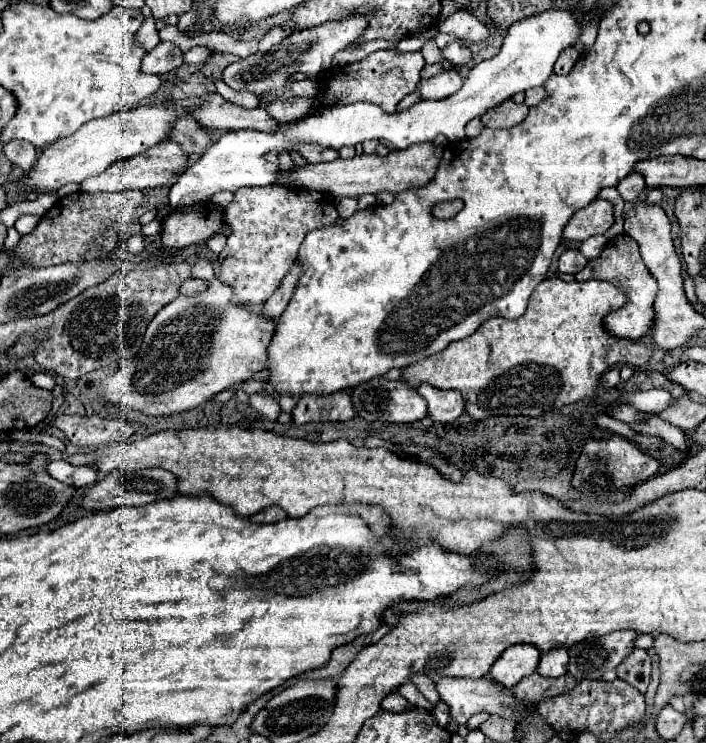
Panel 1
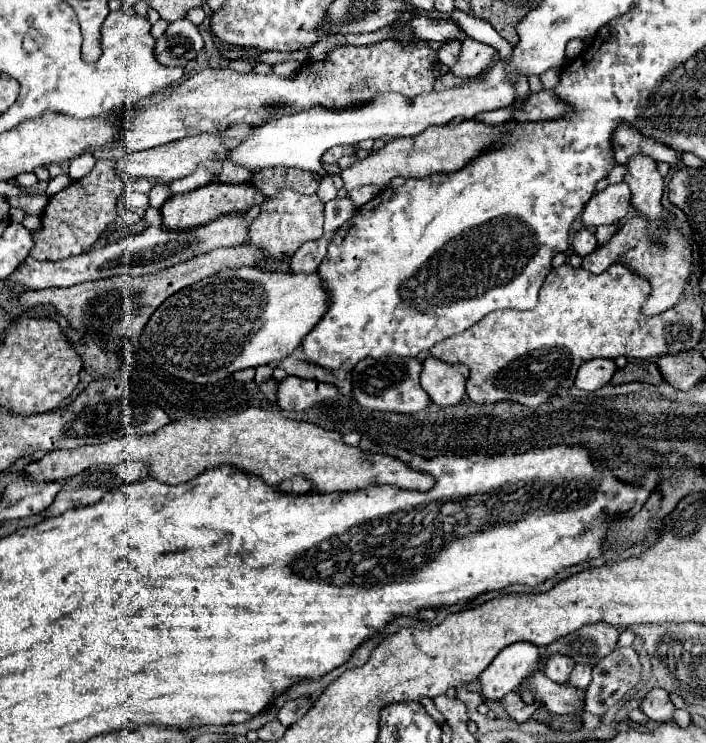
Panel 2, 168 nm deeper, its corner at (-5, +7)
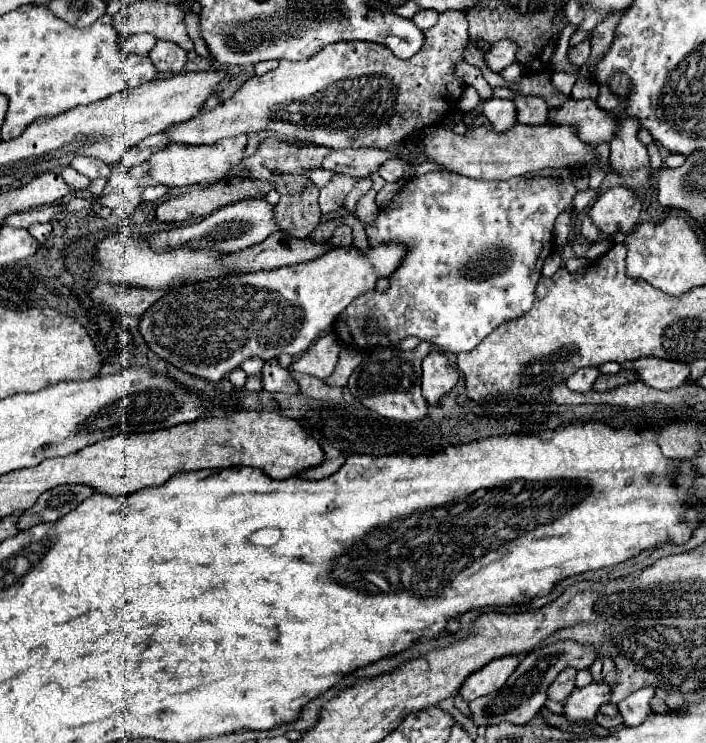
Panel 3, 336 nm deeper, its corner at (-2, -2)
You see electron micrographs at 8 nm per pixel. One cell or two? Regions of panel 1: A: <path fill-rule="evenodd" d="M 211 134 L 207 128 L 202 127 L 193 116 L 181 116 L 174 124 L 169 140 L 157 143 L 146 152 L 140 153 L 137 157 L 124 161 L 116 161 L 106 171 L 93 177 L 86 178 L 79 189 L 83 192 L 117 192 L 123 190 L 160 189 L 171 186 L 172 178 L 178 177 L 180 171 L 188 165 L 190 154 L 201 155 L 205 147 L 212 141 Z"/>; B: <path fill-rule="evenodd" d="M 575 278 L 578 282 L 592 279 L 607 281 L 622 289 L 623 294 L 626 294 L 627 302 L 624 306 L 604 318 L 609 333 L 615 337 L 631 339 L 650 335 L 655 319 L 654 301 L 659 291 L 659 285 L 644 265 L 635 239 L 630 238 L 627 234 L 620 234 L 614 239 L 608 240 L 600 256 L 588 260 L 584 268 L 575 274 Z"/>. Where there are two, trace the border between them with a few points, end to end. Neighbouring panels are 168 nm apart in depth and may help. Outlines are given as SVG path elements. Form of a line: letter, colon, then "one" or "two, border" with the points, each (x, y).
A: two, border (169, 140), (177, 142), (189, 154)
B: one

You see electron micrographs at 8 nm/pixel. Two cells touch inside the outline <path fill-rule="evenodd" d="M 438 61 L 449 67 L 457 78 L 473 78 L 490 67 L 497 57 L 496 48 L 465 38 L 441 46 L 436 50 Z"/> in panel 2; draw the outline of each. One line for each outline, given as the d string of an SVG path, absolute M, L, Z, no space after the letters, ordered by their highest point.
M465 38L461 41L458 59L448 72L457 78L473 78L488 69L496 57L496 48Z
M460 40L449 42L448 44L445 44L445 46L441 46L439 50L436 50L438 61L447 67L453 66L456 63L456 59L458 59L460 47Z

